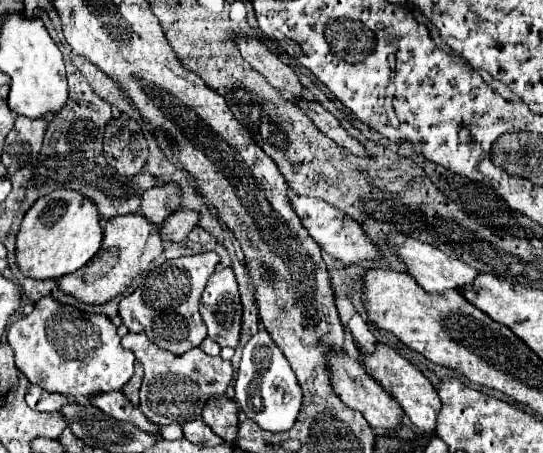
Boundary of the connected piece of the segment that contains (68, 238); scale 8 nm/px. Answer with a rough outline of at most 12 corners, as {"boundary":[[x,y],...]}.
{"boundary":[[60,188],[16,236],[26,276],[58,280],[98,254],[96,202]]}

